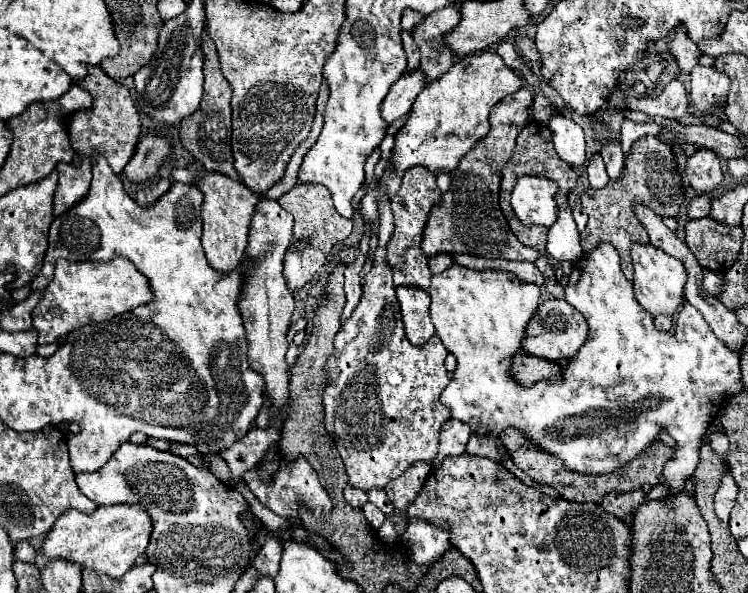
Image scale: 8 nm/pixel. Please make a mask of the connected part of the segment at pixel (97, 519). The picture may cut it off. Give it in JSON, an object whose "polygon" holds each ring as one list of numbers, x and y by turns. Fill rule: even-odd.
{"polygon":[[104,505,90,515,70,509,50,529,42,553,46,559,68,559,82,563,92,571,122,577,134,567,136,559,144,555,150,541,150,529,152,519,142,505]]}

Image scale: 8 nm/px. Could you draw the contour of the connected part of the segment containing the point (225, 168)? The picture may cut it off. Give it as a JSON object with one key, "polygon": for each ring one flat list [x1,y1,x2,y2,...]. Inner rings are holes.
{"polygon":[[204,33,202,35,202,51,204,51,204,95,200,101,200,107,186,119,180,121,180,141,186,151,190,151,206,171,218,171,230,179,238,181,238,173,234,169,234,157,230,147,230,133,232,133,232,119,230,119,230,99,232,89,228,81,220,73,218,53,214,47,214,41]]}

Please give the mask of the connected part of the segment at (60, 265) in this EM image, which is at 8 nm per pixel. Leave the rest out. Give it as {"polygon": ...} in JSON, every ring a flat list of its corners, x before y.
{"polygon":[[114,257,106,263,102,261,84,261,84,263,70,263,58,259,54,279,44,291,42,301,36,305,32,313,34,329,38,331,38,345,54,343,62,335,76,331,90,323,108,321,128,309,138,305,146,305,154,299,148,279,124,257]]}

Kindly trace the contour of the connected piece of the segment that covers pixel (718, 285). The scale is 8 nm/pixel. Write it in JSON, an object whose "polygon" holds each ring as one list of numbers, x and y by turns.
{"polygon":[[704,271,704,287,706,291,710,291,710,295,718,295,720,289,722,289,722,283,724,283,724,277,720,273,714,273,714,271]]}

